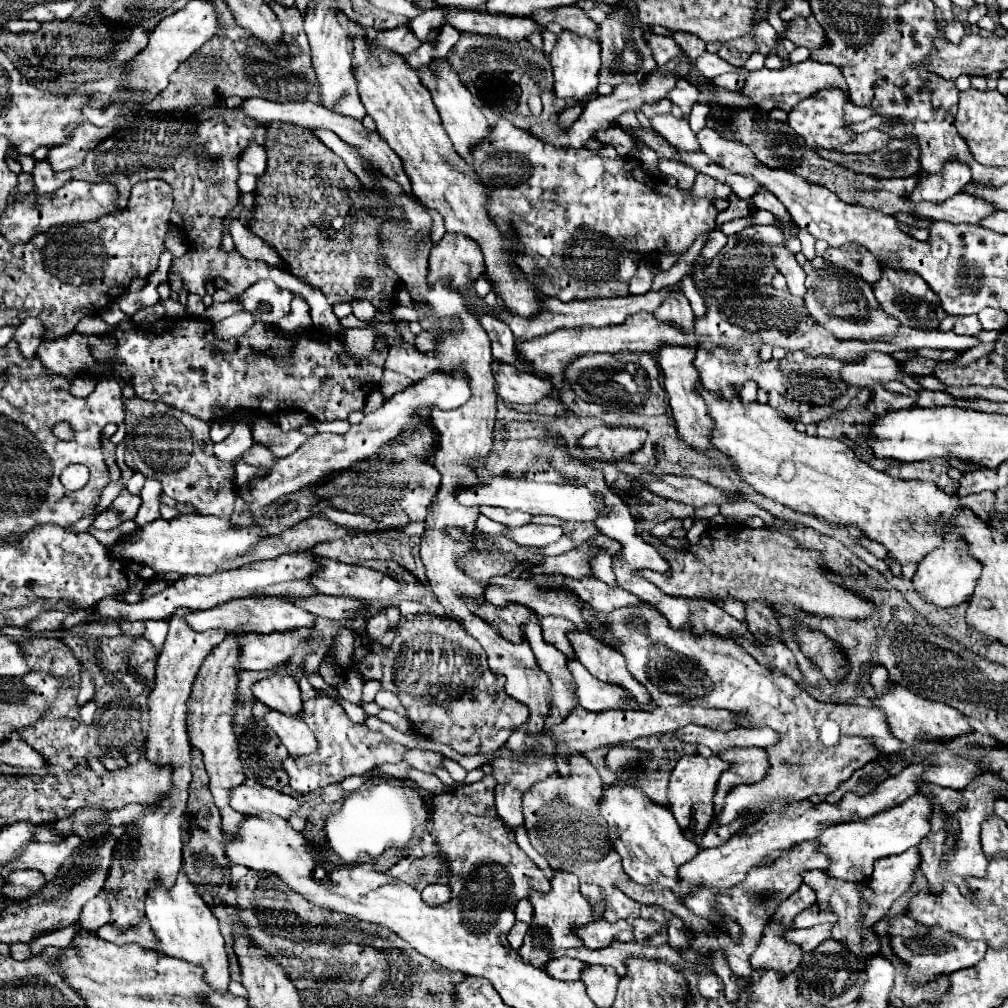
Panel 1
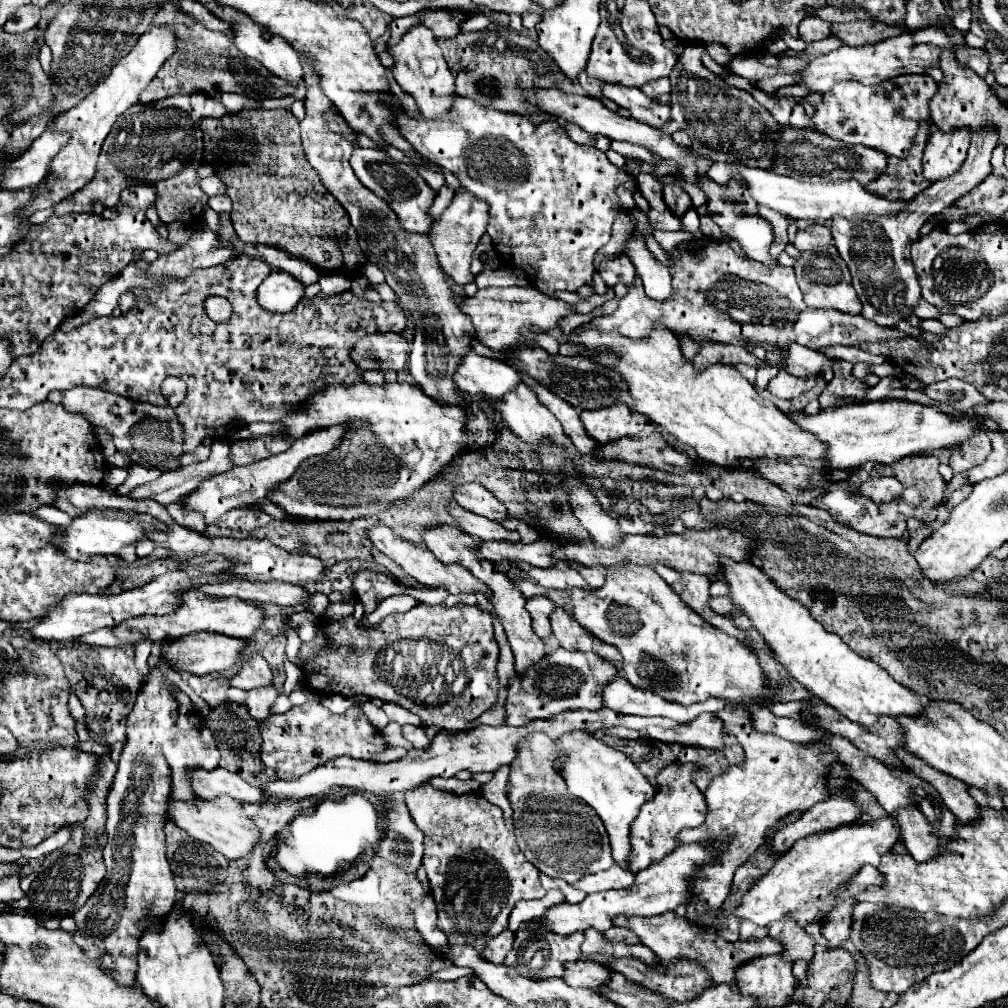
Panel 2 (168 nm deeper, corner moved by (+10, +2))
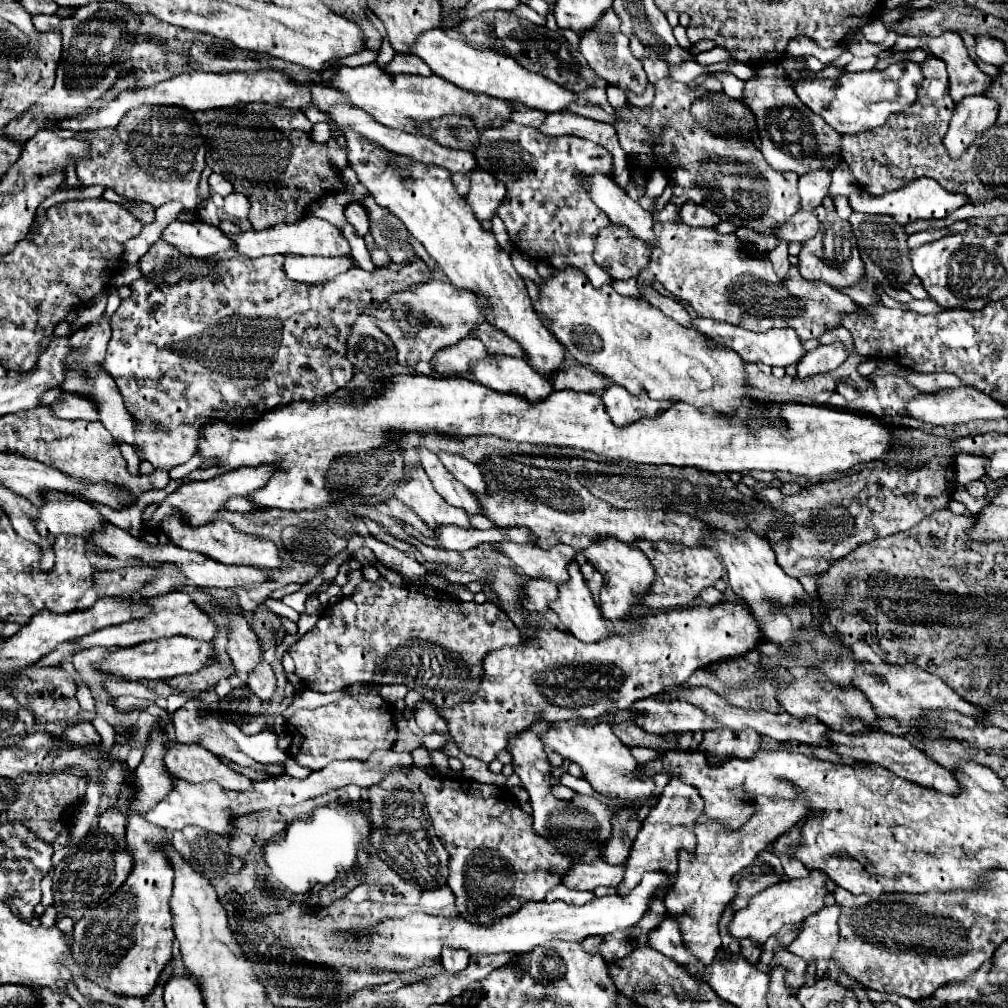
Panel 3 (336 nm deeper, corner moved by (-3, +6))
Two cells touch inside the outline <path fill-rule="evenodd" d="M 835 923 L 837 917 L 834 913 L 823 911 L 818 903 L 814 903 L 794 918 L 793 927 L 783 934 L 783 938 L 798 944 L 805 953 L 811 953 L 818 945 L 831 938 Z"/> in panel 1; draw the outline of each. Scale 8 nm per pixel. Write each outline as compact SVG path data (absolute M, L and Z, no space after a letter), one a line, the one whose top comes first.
M814 903L813 906L809 906L802 910L800 914L793 920L793 929L808 929L816 925L822 925L828 923L829 925L835 925L837 923L837 917L830 911L823 911L818 903Z
M824 923L808 929L791 928L787 933L783 934L783 938L798 944L798 947L802 948L805 953L811 953L818 945L831 938L832 927L833 925Z

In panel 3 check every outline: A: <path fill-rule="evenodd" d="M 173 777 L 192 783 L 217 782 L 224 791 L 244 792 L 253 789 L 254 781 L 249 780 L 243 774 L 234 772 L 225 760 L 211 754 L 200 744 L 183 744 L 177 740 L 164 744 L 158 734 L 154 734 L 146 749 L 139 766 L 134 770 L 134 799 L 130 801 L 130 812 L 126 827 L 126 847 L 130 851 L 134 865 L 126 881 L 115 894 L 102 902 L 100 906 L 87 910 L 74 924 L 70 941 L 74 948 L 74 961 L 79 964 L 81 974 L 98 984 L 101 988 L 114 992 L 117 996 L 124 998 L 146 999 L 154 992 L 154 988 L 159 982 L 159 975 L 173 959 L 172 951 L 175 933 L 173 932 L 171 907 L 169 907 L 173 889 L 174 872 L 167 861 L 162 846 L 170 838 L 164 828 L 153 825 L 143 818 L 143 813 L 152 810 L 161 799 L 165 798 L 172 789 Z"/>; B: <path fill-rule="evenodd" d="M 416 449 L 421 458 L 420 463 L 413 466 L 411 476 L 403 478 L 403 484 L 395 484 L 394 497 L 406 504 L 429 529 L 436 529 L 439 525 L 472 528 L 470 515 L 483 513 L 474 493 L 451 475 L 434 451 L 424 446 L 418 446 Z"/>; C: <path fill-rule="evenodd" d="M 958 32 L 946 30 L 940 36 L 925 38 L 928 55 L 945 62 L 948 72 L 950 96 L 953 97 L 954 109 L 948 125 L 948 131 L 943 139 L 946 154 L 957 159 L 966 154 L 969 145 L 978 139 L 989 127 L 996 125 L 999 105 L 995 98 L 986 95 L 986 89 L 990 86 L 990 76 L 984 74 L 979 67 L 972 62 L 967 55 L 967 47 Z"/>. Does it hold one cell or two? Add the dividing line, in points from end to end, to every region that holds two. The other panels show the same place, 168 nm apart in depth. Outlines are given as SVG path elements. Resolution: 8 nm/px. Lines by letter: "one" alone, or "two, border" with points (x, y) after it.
A: two, border (166, 744), (163, 765), (172, 777)
B: two, border (420, 462), (434, 489), (451, 505), (458, 506), (470, 514)
C: two, border (985, 94), (972, 93), (954, 102)

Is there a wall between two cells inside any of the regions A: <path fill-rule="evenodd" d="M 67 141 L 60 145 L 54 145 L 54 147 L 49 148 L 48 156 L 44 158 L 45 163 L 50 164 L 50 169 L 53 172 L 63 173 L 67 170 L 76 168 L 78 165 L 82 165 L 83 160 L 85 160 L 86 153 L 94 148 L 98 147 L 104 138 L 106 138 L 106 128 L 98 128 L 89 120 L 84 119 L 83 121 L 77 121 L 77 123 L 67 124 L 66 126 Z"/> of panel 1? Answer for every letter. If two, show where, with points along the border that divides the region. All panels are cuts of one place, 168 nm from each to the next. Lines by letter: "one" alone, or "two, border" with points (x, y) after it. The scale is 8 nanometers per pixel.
A: one

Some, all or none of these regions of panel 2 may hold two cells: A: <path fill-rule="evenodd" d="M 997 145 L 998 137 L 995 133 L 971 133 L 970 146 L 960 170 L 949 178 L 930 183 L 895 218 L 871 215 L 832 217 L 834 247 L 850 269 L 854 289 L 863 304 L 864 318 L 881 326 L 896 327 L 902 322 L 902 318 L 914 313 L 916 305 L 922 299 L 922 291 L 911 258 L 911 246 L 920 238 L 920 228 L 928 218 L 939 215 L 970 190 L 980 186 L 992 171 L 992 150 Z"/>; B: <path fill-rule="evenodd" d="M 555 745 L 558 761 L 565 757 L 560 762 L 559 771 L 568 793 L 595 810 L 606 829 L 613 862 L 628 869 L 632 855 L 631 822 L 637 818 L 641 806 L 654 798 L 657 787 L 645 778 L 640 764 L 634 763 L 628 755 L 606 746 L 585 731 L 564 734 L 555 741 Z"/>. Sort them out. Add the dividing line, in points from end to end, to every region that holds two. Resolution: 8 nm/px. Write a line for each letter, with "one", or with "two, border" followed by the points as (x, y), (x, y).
A: one
B: one

